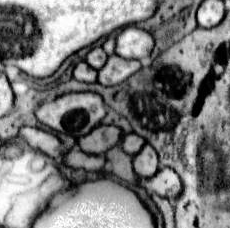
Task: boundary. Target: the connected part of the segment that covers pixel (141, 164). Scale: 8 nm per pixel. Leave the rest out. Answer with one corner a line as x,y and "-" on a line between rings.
144,145
144,149
134,157
134,171
142,179
150,179
152,175
156,175
156,171
160,171
158,153
152,145

